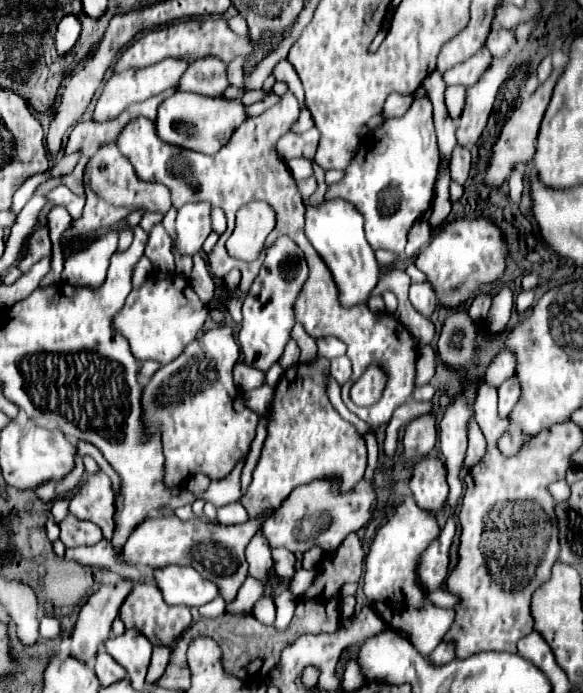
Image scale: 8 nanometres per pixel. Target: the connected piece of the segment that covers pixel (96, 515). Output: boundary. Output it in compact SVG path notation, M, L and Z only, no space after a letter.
M103 472L87 476L85 484L75 490L69 512L73 512L77 518L95 522L97 526L101 526L103 536L111 540L115 530L115 494L111 490L109 476L105 476Z

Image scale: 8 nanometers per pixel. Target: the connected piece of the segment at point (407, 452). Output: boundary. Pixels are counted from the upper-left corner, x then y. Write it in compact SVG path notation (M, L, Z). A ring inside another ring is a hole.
M423 414L407 424L405 436L401 440L401 460L425 458L437 442L437 420L431 414Z

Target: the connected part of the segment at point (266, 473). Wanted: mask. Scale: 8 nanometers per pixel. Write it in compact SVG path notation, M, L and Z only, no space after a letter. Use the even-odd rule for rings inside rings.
M317 356L309 364L293 364L277 382L271 408L263 416L267 420L267 438L261 458L253 470L253 480L241 498L249 518L255 518L269 506L279 508L291 490L313 480L339 478L341 490L351 490L363 480L367 468L365 438L331 406L327 398L327 376L329 360Z

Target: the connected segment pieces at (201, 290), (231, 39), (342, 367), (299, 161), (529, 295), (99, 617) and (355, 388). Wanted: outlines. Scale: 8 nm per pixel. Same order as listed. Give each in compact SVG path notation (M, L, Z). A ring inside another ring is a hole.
M195 256L193 260L195 260L195 266L193 266L193 272L189 278L190 284L197 292L197 296L203 300L203 304L209 304L214 296L215 279L211 276L211 272L201 256Z
M207 18L207 20L181 20L181 22L173 22L167 28L161 30L151 30L145 36L141 36L139 40L135 40L123 54L121 58L115 62L113 72L119 70L127 70L127 68L145 68L145 66L153 66L155 62L161 62L163 58L183 58L189 64L193 64L199 58L205 56L215 56L219 60L223 60L225 64L231 64L237 56L243 58L243 72L245 76L249 76L253 72L253 68L265 60L273 50L277 48L275 36L271 32L263 34L259 44L253 42L249 36L239 36L235 32L229 30L227 20L223 18Z
M347 356L341 358L333 358L331 360L331 376L339 382L345 384L351 378L351 360Z
M291 158L287 164L297 180L313 176L313 160L309 160L309 158Z
M539 282L533 290L521 290L521 294L519 294L517 300L515 300L515 306L517 306L517 312L519 312L519 314L525 314L525 310L533 304L535 294L537 294L539 288L541 288L541 282Z
M121 582L117 586L101 586L97 592L93 592L87 598L87 602L83 604L83 608L79 612L79 618L73 626L73 632L71 632L71 656L73 658L77 658L85 664L95 662L95 654L107 642L109 632L111 632L111 624L117 618L119 608L121 608L125 596L129 594L129 590L131 590L131 582Z
M371 364L365 373L353 384L350 397L361 406L371 406L381 398L381 390L387 382L387 374L375 364Z

